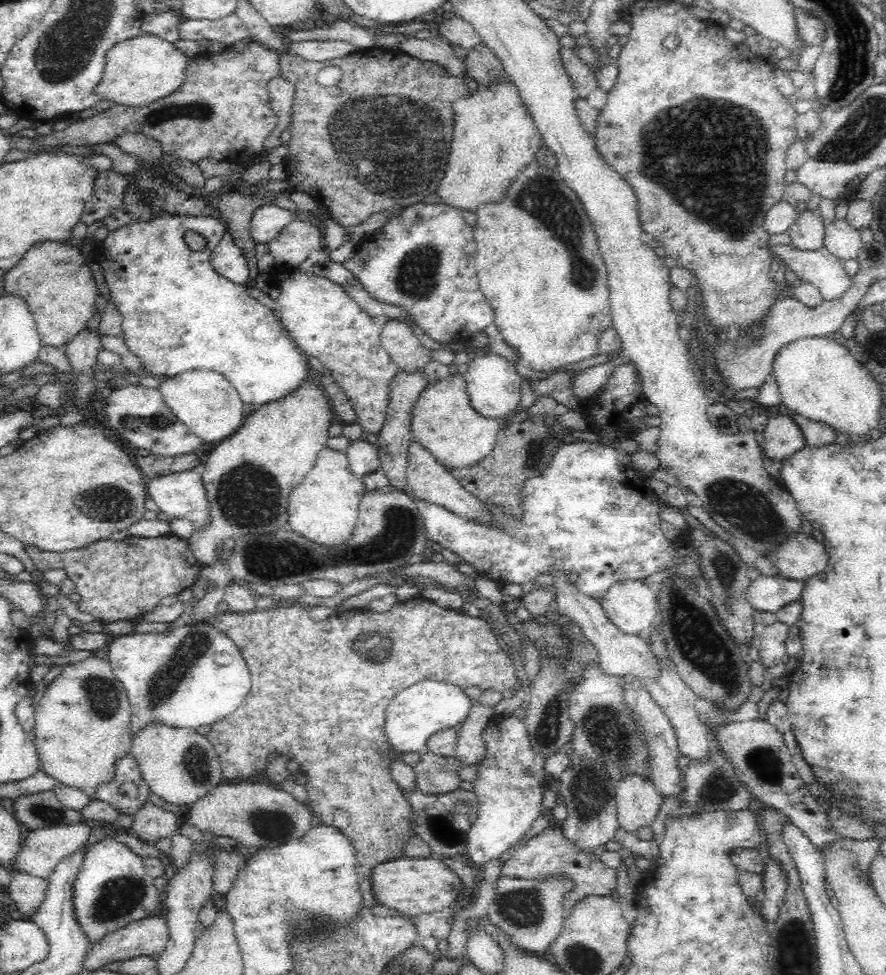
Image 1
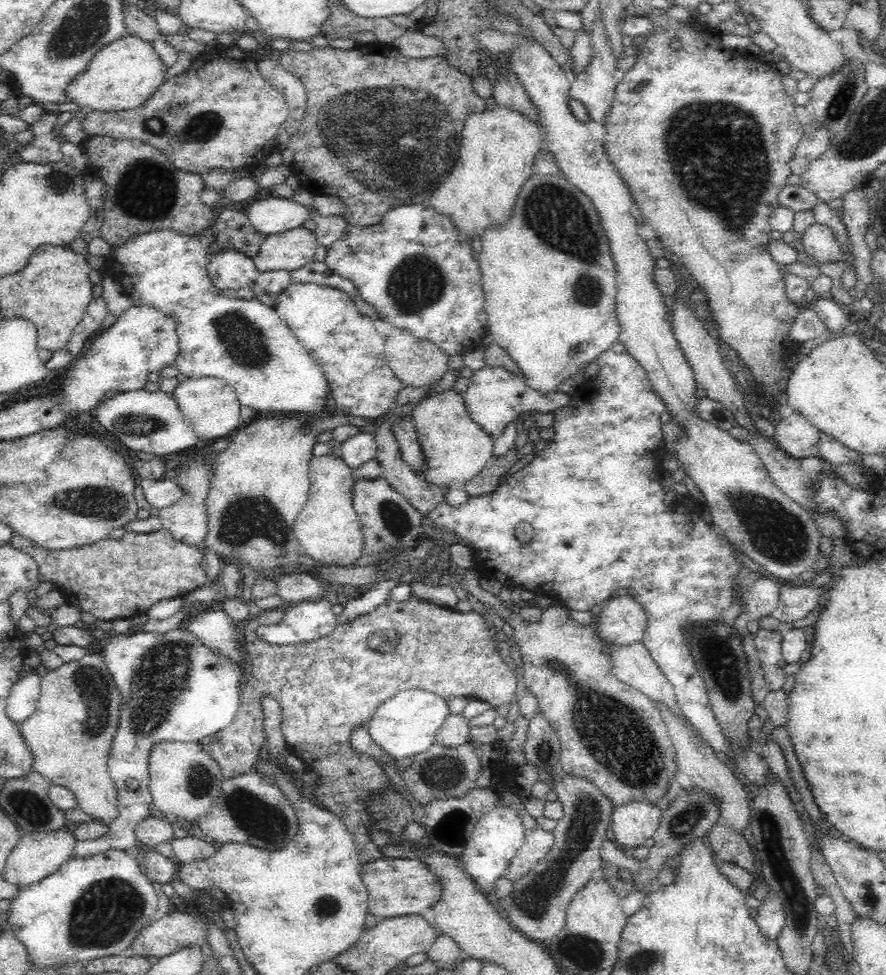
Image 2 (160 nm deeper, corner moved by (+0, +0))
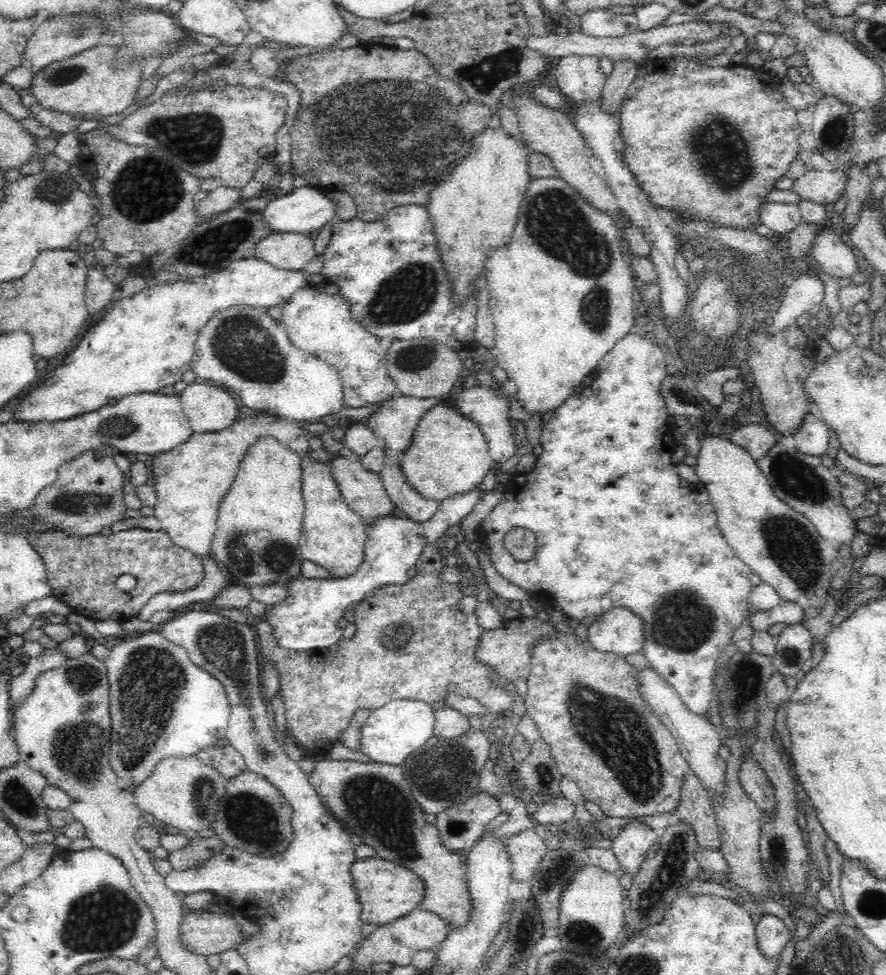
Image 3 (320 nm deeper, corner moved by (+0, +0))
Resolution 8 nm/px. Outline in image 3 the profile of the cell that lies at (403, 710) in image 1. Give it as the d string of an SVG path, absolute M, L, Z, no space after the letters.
M396 699L372 711L358 728L359 748L372 762L400 766L405 758L419 749L432 735L434 713L428 703L416 699Z

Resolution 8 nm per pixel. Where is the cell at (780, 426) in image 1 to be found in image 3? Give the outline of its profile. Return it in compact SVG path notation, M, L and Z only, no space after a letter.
M807 414L799 429L798 434L793 436L793 442L802 454L819 457L826 454L830 429L825 422L816 418L816 415Z

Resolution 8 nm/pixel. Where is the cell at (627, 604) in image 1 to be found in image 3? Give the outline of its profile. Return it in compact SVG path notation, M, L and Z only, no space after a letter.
M626 607L606 611L588 628L588 639L596 651L627 657L639 652L645 642L642 619Z

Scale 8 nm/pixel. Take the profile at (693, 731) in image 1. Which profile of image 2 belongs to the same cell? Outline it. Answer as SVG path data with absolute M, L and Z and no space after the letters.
M657 704L669 735L673 740L676 751L676 765L678 771L684 773L692 782L695 788L708 793L710 797L716 798L716 805L719 806L719 820L734 829L734 832L744 835L744 830L750 830L752 808L748 800L748 786L742 781L737 773L726 763L725 759L706 745L700 745L696 737L692 737L690 729L668 711L666 706Z

